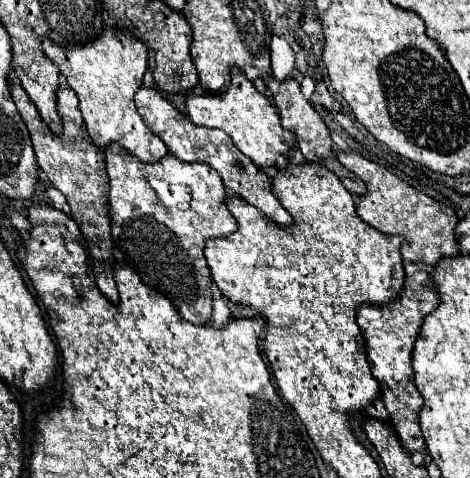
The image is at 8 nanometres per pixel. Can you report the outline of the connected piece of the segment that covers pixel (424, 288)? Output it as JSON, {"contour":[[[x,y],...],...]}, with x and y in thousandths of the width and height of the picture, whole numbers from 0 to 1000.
{"contour":[[[887,567],[874,579],[862,579],[862,596],[853,605],[853,617],[823,634],[823,638],[768,638],[760,651],[760,680],[777,705],[777,730],[781,751],[789,759],[789,780],[802,789],[811,805],[811,839],[828,860],[828,877],[836,897],[849,910],[849,923],[857,939],[879,952],[904,935],[900,910],[891,902],[891,860],[900,851],[900,831],[891,826],[883,801],[879,801],[879,772],[874,772],[874,738],[879,718],[891,701],[896,676],[909,655],[930,646],[934,617],[921,605],[921,588],[913,571]]]}

